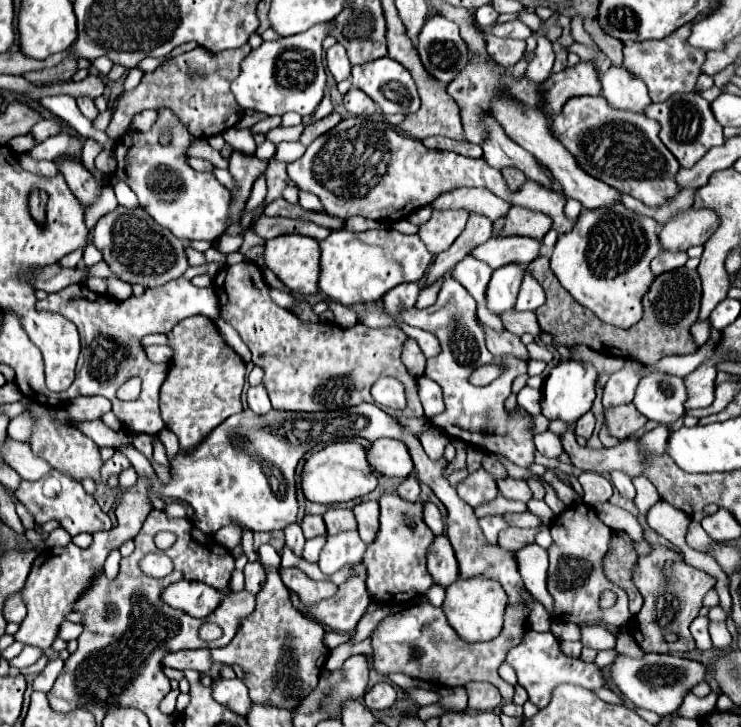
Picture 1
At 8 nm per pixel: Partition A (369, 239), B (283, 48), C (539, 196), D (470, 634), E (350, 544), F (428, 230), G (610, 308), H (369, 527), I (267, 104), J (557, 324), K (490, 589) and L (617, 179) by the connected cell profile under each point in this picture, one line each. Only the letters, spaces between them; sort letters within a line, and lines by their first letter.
A
B I
C
D K
E
F
G
H
J
L

